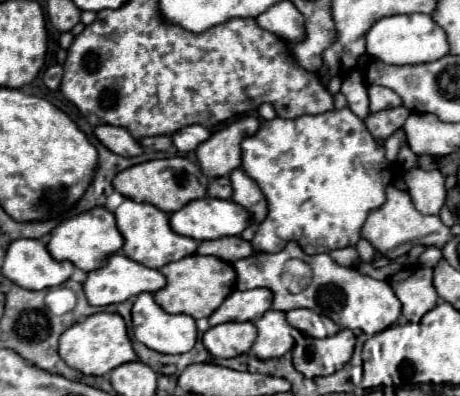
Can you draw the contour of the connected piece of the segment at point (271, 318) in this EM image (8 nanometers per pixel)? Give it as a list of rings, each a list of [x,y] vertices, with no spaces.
[[[269,309],[263,317],[259,317],[253,323],[257,325],[259,335],[253,347],[249,349],[251,357],[275,359],[275,357],[283,357],[287,352],[292,354],[292,349],[295,347],[295,333],[301,332],[289,327],[283,311]]]

